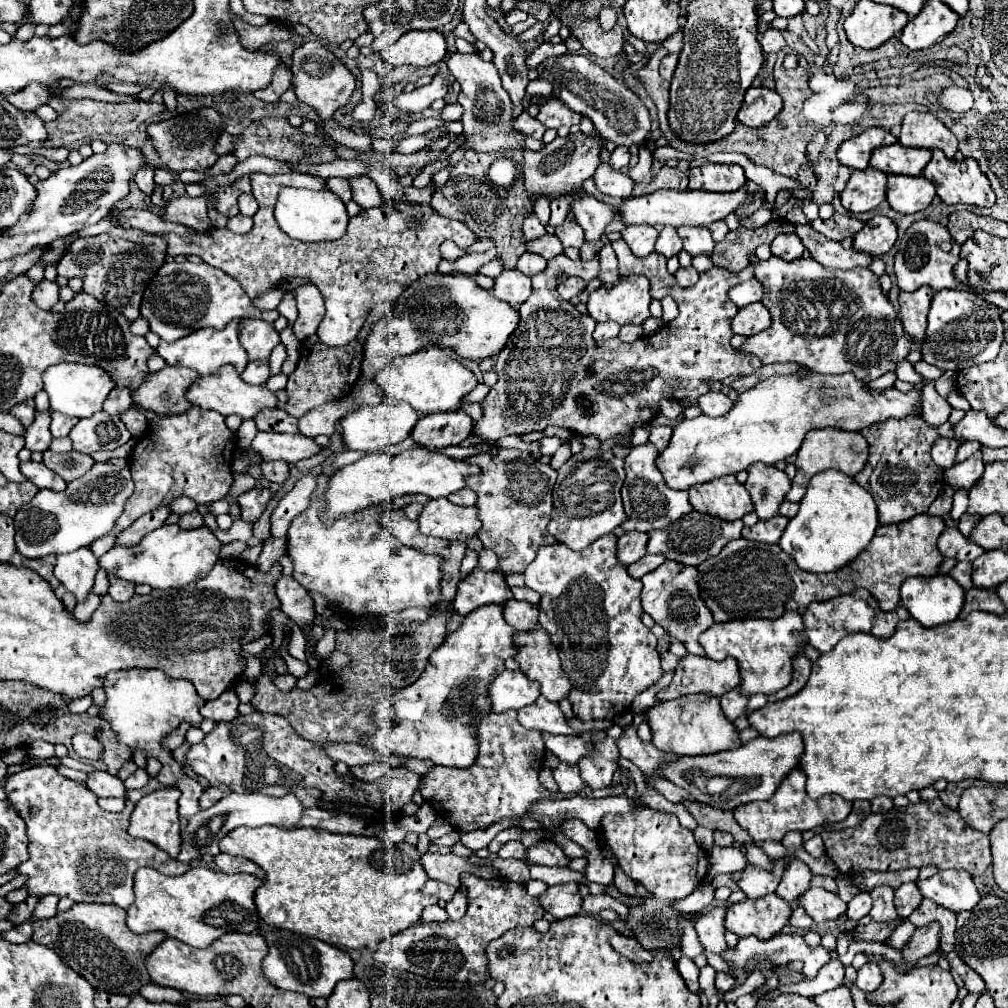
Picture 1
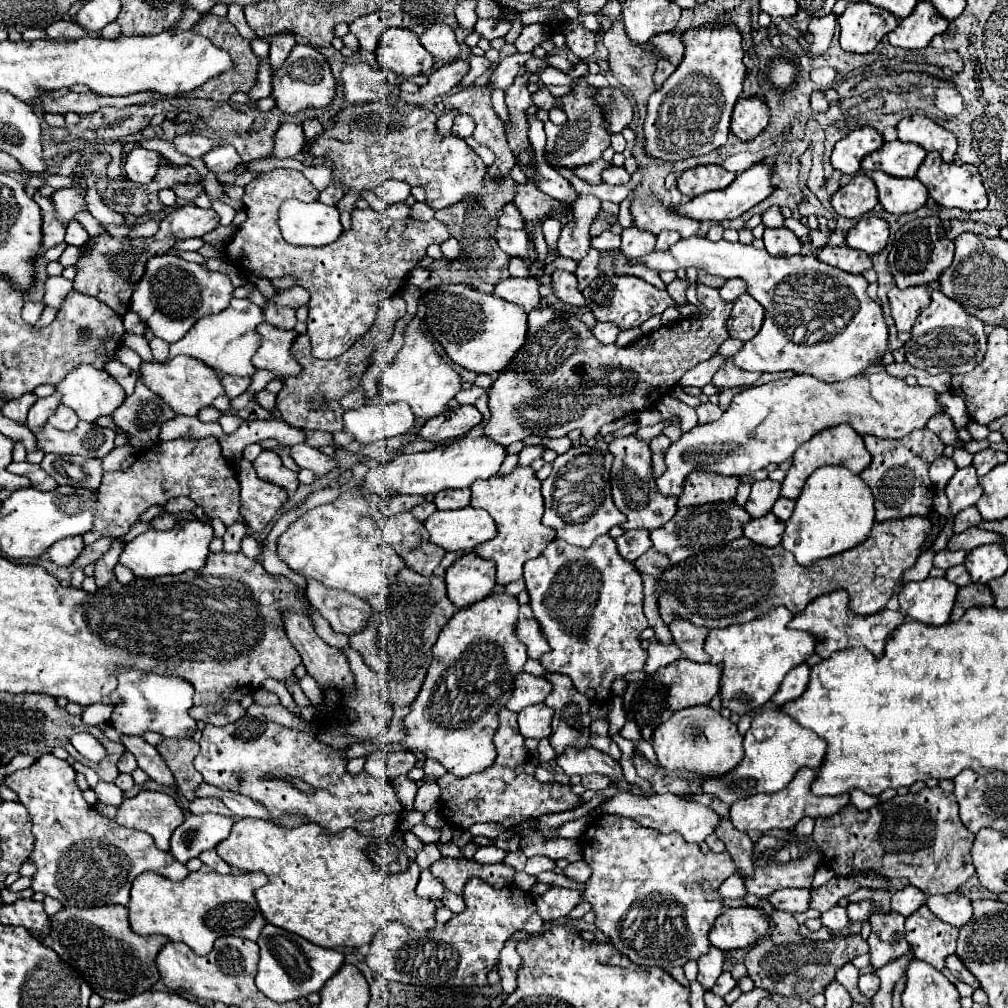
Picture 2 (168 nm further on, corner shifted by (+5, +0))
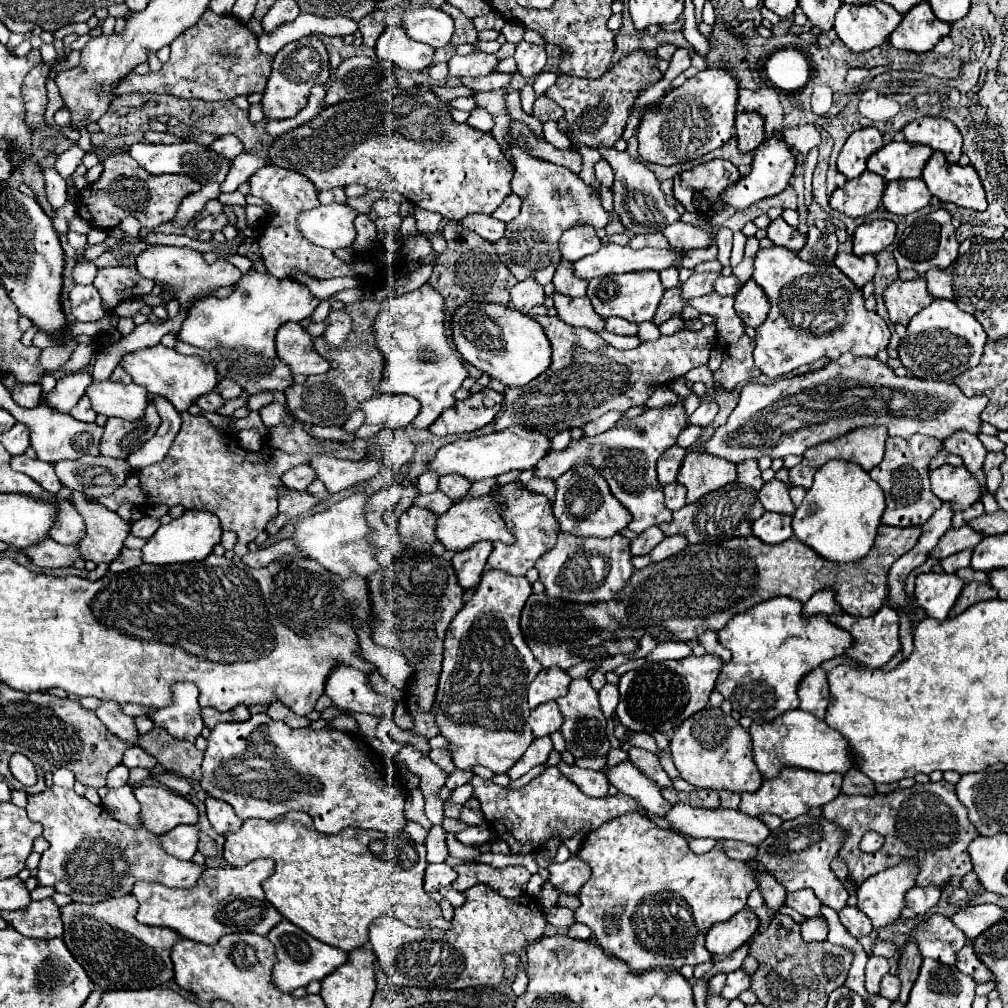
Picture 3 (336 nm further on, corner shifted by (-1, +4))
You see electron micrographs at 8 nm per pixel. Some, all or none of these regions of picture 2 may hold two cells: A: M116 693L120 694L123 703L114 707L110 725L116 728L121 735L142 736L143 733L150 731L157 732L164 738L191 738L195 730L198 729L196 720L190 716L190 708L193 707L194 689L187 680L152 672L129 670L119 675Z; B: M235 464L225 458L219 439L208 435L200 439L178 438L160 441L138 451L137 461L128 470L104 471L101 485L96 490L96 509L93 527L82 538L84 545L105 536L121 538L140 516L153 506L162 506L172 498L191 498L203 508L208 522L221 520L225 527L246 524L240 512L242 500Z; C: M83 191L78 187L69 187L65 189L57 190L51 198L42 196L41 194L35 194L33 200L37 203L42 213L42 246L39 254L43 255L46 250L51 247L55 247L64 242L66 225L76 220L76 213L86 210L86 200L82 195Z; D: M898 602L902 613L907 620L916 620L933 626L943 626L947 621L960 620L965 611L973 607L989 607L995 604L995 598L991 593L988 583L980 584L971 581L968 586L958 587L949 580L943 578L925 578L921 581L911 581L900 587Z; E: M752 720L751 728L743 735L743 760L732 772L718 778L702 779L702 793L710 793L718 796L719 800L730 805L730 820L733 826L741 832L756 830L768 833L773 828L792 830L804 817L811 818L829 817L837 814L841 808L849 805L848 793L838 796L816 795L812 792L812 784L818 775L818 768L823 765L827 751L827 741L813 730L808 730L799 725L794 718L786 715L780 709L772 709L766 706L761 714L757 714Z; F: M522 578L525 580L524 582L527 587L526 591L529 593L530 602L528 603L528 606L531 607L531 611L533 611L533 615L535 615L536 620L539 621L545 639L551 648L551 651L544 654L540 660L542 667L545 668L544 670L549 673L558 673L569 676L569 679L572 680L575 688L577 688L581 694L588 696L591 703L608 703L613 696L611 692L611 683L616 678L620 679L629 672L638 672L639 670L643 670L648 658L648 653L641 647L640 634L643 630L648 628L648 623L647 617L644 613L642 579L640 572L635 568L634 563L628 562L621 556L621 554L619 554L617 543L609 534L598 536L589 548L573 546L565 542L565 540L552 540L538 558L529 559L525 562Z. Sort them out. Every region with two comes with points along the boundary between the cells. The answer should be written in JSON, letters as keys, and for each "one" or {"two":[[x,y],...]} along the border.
{"A":"one","B":"one","C":{"two":[[50,198],[56,214],[66,224]]},"D":{"two":[[958,587],[949,616],[950,620]]},"E":{"two":[[817,771],[803,766],[781,789],[774,792],[758,792],[746,795],[730,805]]},"F":"one"}

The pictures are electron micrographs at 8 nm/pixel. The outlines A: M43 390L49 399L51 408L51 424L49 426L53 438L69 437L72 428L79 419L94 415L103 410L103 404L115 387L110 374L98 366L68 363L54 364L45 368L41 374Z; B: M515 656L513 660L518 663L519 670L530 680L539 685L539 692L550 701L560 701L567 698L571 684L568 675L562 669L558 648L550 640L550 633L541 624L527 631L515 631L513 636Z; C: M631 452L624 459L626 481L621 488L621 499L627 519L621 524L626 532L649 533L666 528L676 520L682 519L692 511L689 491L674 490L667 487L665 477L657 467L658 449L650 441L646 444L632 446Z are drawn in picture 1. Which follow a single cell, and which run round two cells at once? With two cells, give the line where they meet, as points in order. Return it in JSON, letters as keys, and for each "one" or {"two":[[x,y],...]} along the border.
{"A":{"two":[[51,411],[59,411],[78,419]]},"B":"one","C":"one"}

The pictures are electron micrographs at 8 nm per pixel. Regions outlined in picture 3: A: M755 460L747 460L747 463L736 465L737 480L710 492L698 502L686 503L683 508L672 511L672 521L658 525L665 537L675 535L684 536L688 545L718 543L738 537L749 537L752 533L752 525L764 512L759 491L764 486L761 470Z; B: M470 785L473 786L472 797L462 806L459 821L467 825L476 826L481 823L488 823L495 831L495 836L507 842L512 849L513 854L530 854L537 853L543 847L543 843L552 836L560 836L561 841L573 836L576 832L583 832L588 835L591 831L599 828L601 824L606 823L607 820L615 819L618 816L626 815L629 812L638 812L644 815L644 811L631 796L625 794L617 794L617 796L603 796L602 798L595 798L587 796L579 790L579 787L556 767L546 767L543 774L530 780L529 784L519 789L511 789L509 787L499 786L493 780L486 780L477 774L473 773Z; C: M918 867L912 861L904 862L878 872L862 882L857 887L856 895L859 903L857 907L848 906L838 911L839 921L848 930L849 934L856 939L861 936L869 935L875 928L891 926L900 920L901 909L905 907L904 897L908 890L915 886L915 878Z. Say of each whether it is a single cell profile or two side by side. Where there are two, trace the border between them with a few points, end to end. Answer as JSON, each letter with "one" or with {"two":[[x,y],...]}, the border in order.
{"A":"one","B":{"two":[[471,797],[477,801],[485,821]]},"C":{"two":[[858,907],[870,921],[873,929]]}}

